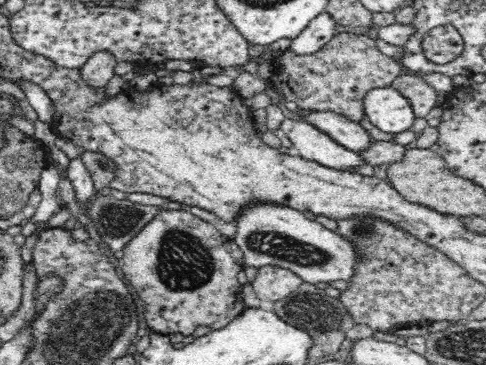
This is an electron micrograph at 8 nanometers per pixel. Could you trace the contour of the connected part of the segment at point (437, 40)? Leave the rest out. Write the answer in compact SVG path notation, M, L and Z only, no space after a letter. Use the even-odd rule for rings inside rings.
M437 25L422 37L422 52L426 60L438 65L454 61L462 51L464 42L453 25Z

